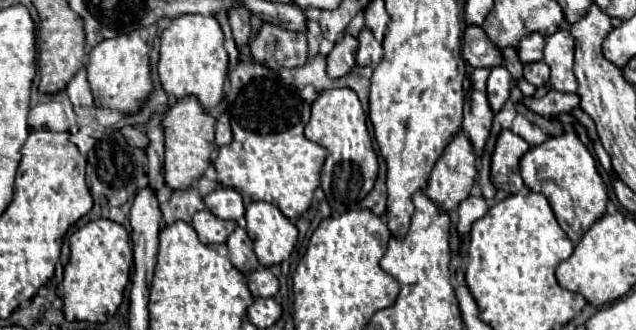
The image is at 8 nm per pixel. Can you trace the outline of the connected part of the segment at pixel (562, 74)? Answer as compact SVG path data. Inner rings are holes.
M557 31L549 35L547 45L543 49L543 61L551 67L551 85L561 93L575 93L577 79L573 75L573 47L575 39L569 31Z

